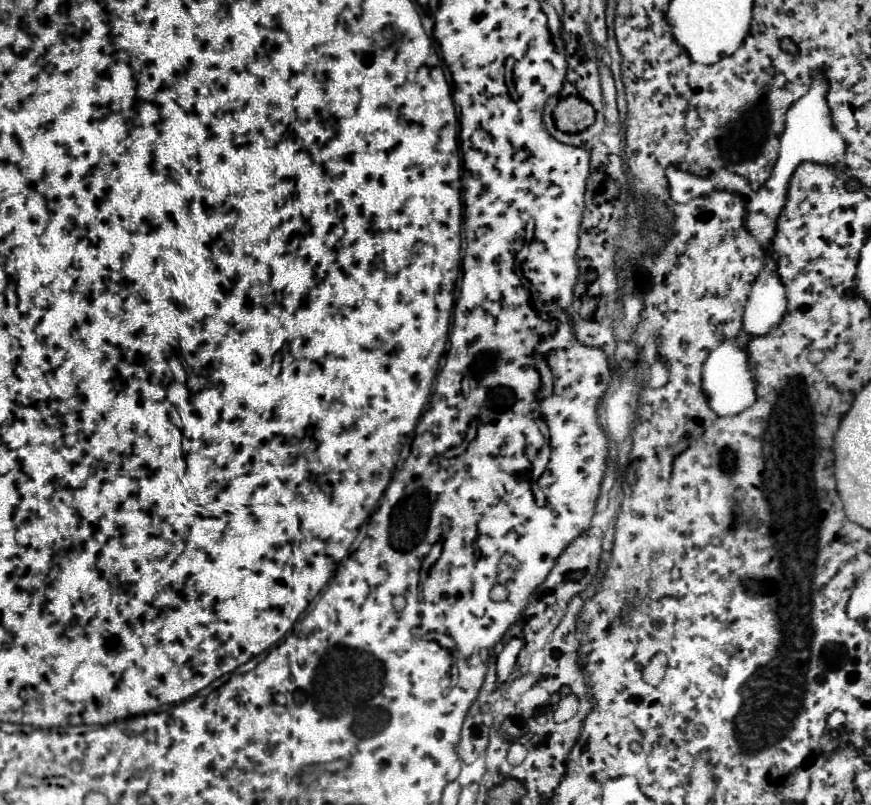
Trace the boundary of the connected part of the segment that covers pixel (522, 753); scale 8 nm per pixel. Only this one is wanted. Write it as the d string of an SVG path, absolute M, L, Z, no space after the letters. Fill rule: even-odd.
M513 742L508 745L506 754L506 761L508 761L508 765L518 767L518 765L520 765L520 763L522 763L526 757L528 757L528 748L522 745L522 743L519 743L518 745Z

